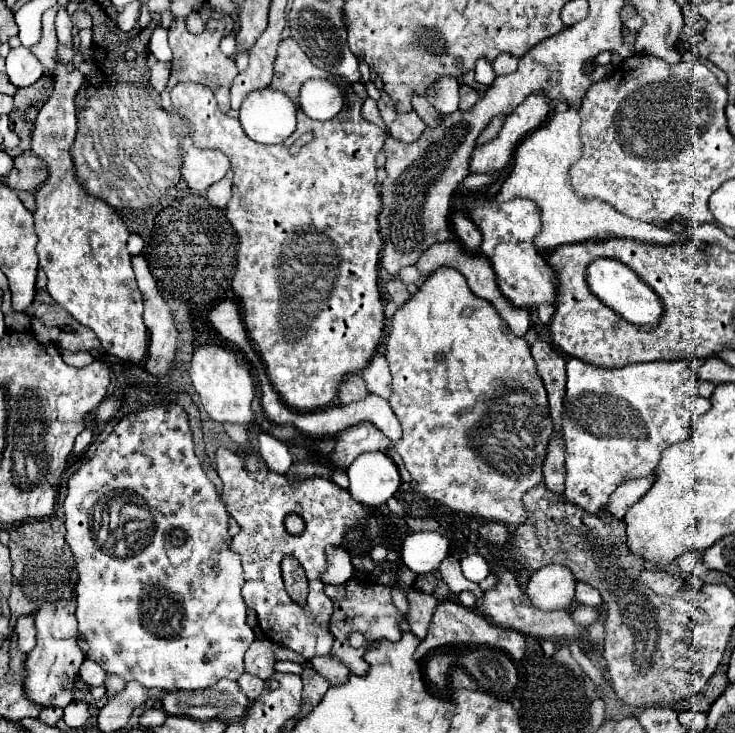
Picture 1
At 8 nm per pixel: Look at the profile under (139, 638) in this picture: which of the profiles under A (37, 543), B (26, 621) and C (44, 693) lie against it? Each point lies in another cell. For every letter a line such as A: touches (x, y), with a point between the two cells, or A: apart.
A: touches (64, 525)
B: apart
C: touches (75, 615)

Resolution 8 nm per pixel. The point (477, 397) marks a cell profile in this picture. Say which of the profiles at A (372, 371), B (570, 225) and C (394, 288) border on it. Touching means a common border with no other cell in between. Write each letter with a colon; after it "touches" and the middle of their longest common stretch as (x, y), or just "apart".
A: touches (390, 374)
B: apart
C: touches (407, 300)

